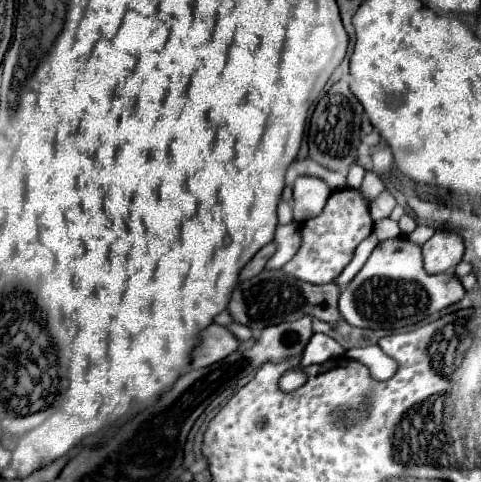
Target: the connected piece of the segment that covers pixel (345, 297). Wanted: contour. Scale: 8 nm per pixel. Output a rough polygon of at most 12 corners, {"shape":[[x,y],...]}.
{"shape":[[407,237],[379,241],[341,291],[353,327],[399,329],[457,303]]}

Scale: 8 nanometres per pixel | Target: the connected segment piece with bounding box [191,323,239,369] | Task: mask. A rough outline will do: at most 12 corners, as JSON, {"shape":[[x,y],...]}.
{"shape":[[221,325],[201,333],[193,369],[223,361],[239,349],[237,337]]}

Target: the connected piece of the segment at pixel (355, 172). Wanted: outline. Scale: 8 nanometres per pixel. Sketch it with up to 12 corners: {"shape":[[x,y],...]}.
{"shape":[[353,165],[347,175],[347,187],[359,189],[365,169]]}

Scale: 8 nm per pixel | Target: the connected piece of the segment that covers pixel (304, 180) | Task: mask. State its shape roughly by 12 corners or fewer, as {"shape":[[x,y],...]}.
{"shape":[[319,177],[293,183],[295,221],[317,217],[331,195]]}

